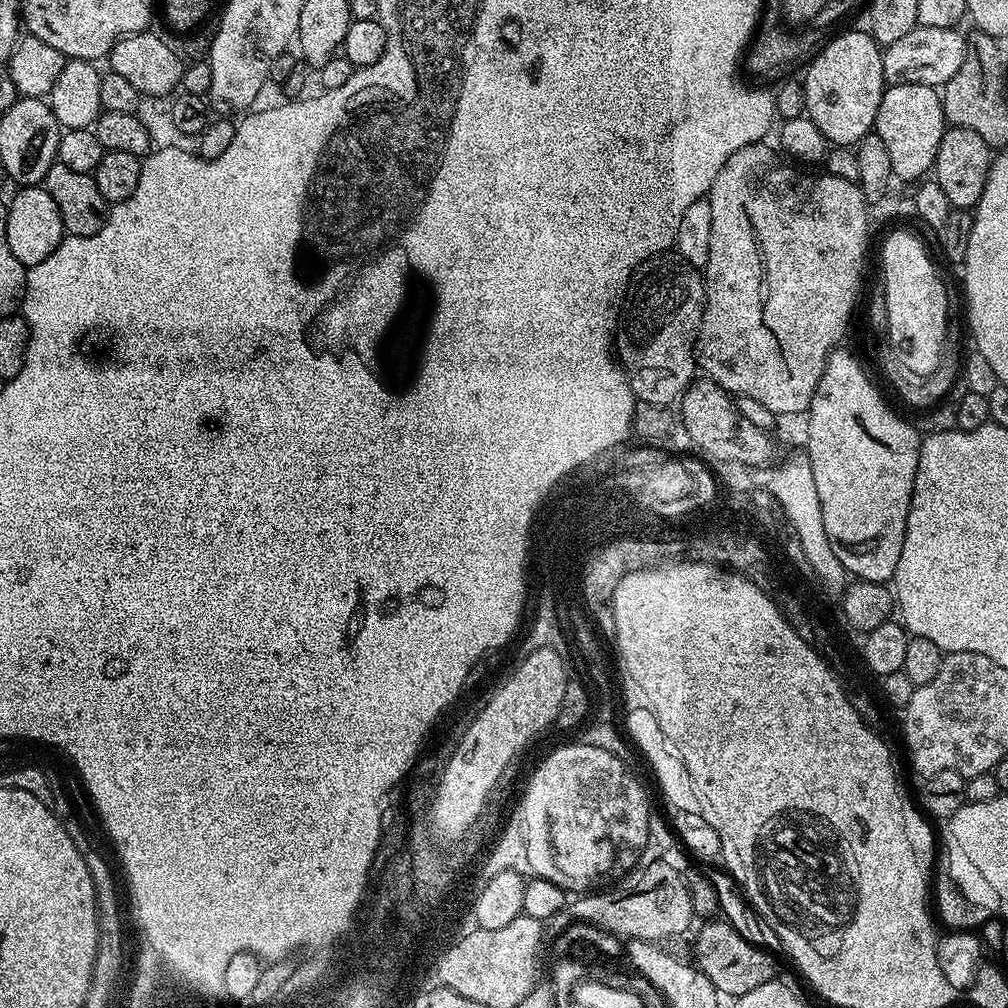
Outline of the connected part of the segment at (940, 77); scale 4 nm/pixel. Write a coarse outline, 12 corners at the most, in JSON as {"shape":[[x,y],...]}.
{"shape":[[919,25],[883,49],[890,86],[943,86],[962,66],[957,29]]}

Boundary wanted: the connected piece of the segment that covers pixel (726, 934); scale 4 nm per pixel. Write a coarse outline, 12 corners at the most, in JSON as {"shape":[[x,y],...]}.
{"shape":[[705,921],[695,965],[735,998],[775,979],[772,955]]}

